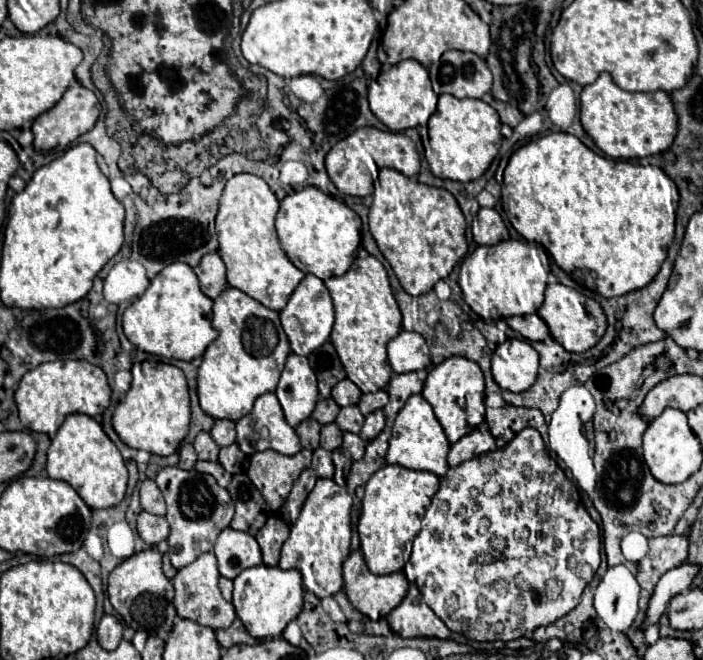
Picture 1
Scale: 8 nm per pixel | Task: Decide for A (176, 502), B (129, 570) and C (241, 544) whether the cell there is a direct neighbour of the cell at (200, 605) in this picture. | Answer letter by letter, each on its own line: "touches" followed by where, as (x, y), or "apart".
A: touches (195, 559)
B: touches (173, 597)
C: touches (216, 562)

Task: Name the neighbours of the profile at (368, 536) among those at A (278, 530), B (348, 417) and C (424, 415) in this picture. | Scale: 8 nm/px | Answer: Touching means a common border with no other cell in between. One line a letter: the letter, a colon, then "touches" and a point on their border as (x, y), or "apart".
A: apart
B: apart
C: touches (414, 469)

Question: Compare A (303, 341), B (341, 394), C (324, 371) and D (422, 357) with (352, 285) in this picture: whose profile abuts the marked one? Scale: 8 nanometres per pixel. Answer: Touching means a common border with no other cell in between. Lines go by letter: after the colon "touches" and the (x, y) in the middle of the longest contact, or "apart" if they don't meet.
A: touches (332, 307)
B: touches (354, 383)
C: touches (338, 357)
D: touches (386, 351)

